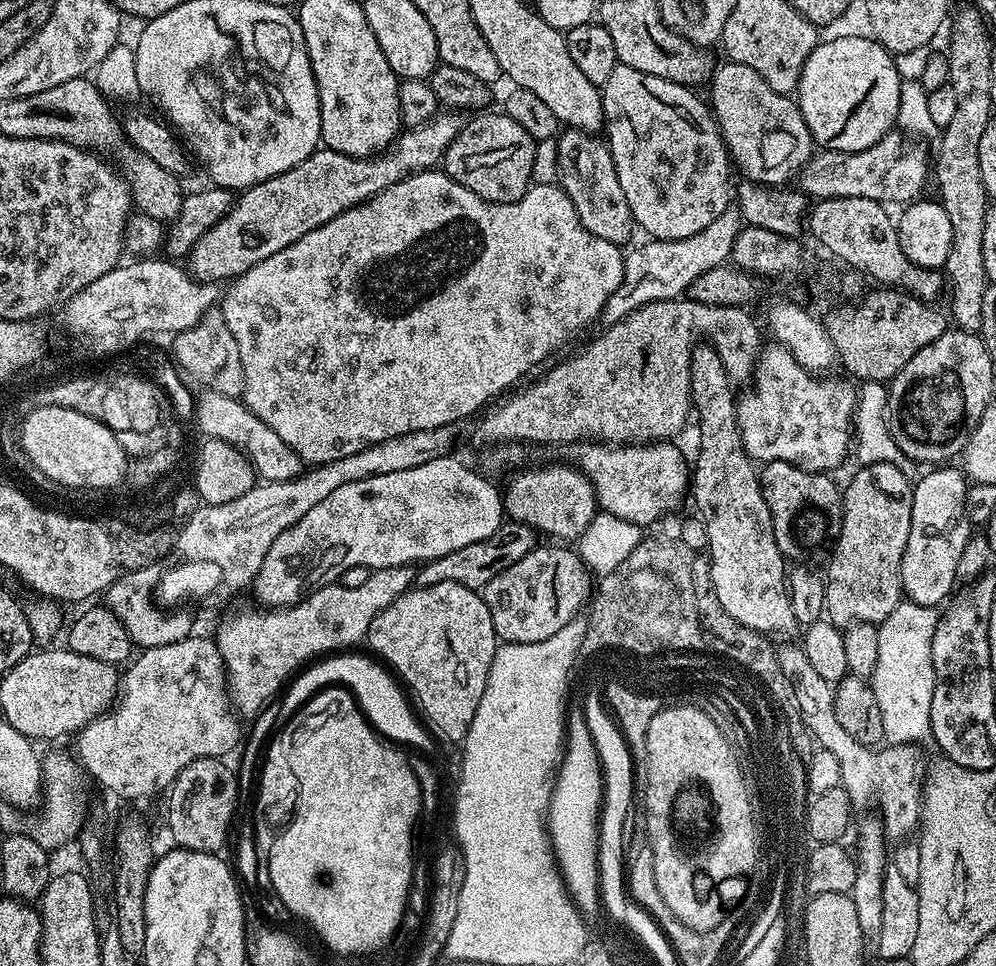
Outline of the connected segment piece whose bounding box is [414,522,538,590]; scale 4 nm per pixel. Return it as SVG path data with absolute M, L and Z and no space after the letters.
M505 522L490 534L490 538L482 538L482 542L474 542L471 546L462 546L462 550L453 550L451 554L442 554L442 558L427 561L415 573L414 584L417 588L434 586L438 582L458 582L458 586L466 586L482 590L494 578L494 574L502 574L506 566L514 566L514 562L526 558L538 546L538 533L530 526L515 522Z

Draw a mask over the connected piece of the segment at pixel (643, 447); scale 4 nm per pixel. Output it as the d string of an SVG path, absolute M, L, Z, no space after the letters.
M579 442L563 449L563 459L573 468L583 472L596 491L596 503L603 511L614 514L631 524L647 526L663 518L679 506L690 492L690 464L675 448L675 443L659 442L648 444L610 444L605 442Z

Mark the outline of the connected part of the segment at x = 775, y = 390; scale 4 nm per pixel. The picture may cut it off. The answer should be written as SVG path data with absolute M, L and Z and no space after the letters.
M772 342L761 351L757 361L756 370L750 381L750 387L752 389L749 392L740 392L736 401L736 417L738 418L738 430L740 431L740 437L742 438L742 446L746 450L746 454L753 462L759 462L761 465L769 464L777 460L778 462L790 462L794 466L798 466L802 470L807 472L823 472L827 473L828 468L836 468L844 460L844 455L849 455L850 445L854 440L854 429L852 427L852 418L856 415L856 397L858 395L855 387L851 388L847 384L849 381L844 380L828 380L832 378L821 378L819 375L808 372L798 361L794 358L794 354L790 354L788 348L783 348L781 344Z

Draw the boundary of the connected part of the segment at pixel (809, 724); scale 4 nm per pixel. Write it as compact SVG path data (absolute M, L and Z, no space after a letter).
M802 654L790 657L784 664L784 673L796 691L804 727L819 747L830 750L830 754L838 760L838 766L841 767L840 787L846 790L853 805L860 809L870 803L877 804L880 807L879 815L882 817L884 831L893 841L896 839L896 842L900 842L911 837L920 823L920 798L926 771L926 760L916 753L917 745L897 744L888 746L885 752L876 752L880 750L860 744L850 738L846 730L842 730L842 725L832 712L833 685L818 678L814 666L810 666L810 658Z

